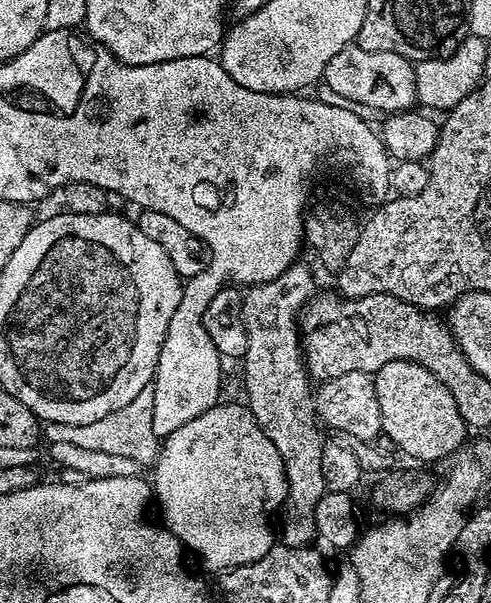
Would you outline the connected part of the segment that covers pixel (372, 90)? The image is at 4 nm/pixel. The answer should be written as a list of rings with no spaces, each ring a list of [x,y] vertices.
[[[356,44],[345,46],[343,52],[331,56],[323,75],[324,85],[329,85],[340,101],[354,107],[366,106],[369,110],[384,112],[409,112],[418,101],[414,63],[395,52],[367,52]]]

